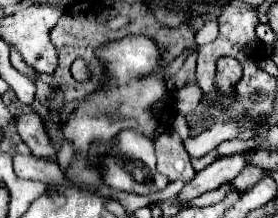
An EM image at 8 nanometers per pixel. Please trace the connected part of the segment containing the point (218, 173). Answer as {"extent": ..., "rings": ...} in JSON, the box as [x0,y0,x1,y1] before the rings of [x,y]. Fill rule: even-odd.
{"extent":[178,153,246,201],"rings":[[[236,153],[236,155],[226,155],[216,159],[212,165],[198,171],[198,175],[180,191],[178,199],[192,201],[194,197],[206,191],[218,189],[224,181],[234,179],[244,169],[244,163],[246,163],[246,153]]]}

